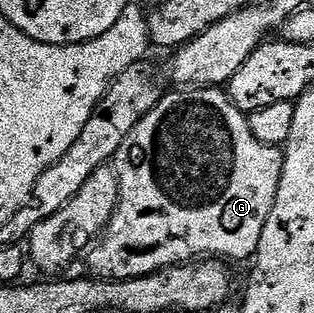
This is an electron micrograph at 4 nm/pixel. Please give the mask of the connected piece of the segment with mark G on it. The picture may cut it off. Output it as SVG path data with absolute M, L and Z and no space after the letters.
M221 87L174 91L178 92L167 91L159 100L158 105L148 114L144 114L144 118L140 118L140 122L136 122L132 134L128 134L128 138L124 138L124 142L120 146L116 157L118 206L115 208L114 215L111 216L110 222L106 225L100 239L89 249L89 252L91 252L86 264L90 267L89 275L91 277L100 280L132 280L141 276L148 276L153 272L173 268L176 264L174 244L182 252L191 252L194 255L191 257L194 258L225 258L230 262L235 262L234 260L249 261L258 250L260 234L264 230L264 222L268 222L268 214L272 214L272 206L276 202L276 190L280 186L283 149L264 146L264 142L260 142L256 138L256 134L252 134L247 113L241 112Z

